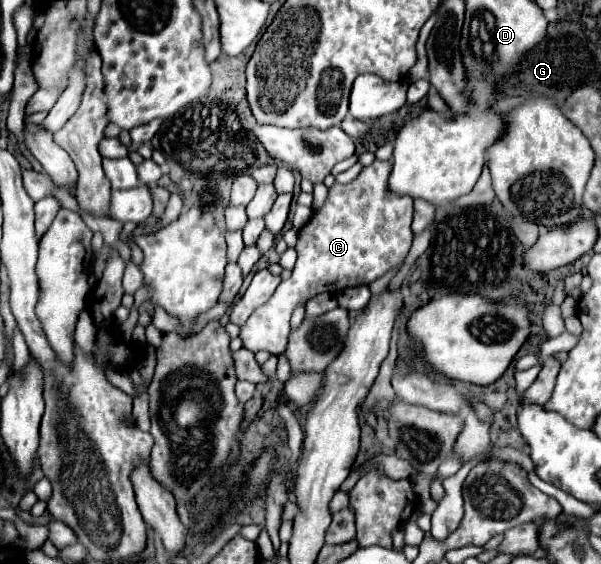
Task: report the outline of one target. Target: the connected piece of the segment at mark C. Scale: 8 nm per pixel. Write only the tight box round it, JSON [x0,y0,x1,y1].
[239,160,413,356]

